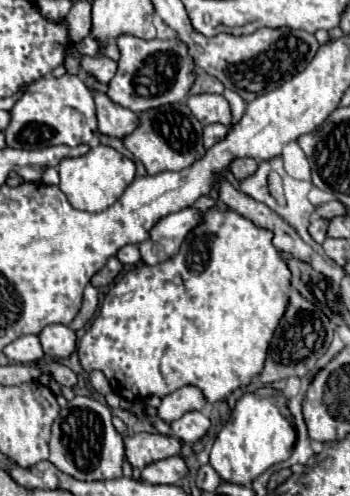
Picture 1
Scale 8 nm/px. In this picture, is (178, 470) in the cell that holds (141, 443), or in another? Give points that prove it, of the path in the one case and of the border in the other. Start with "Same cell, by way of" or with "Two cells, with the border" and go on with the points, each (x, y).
Two cells, with the border (141, 469), (152, 462), (180, 455)

